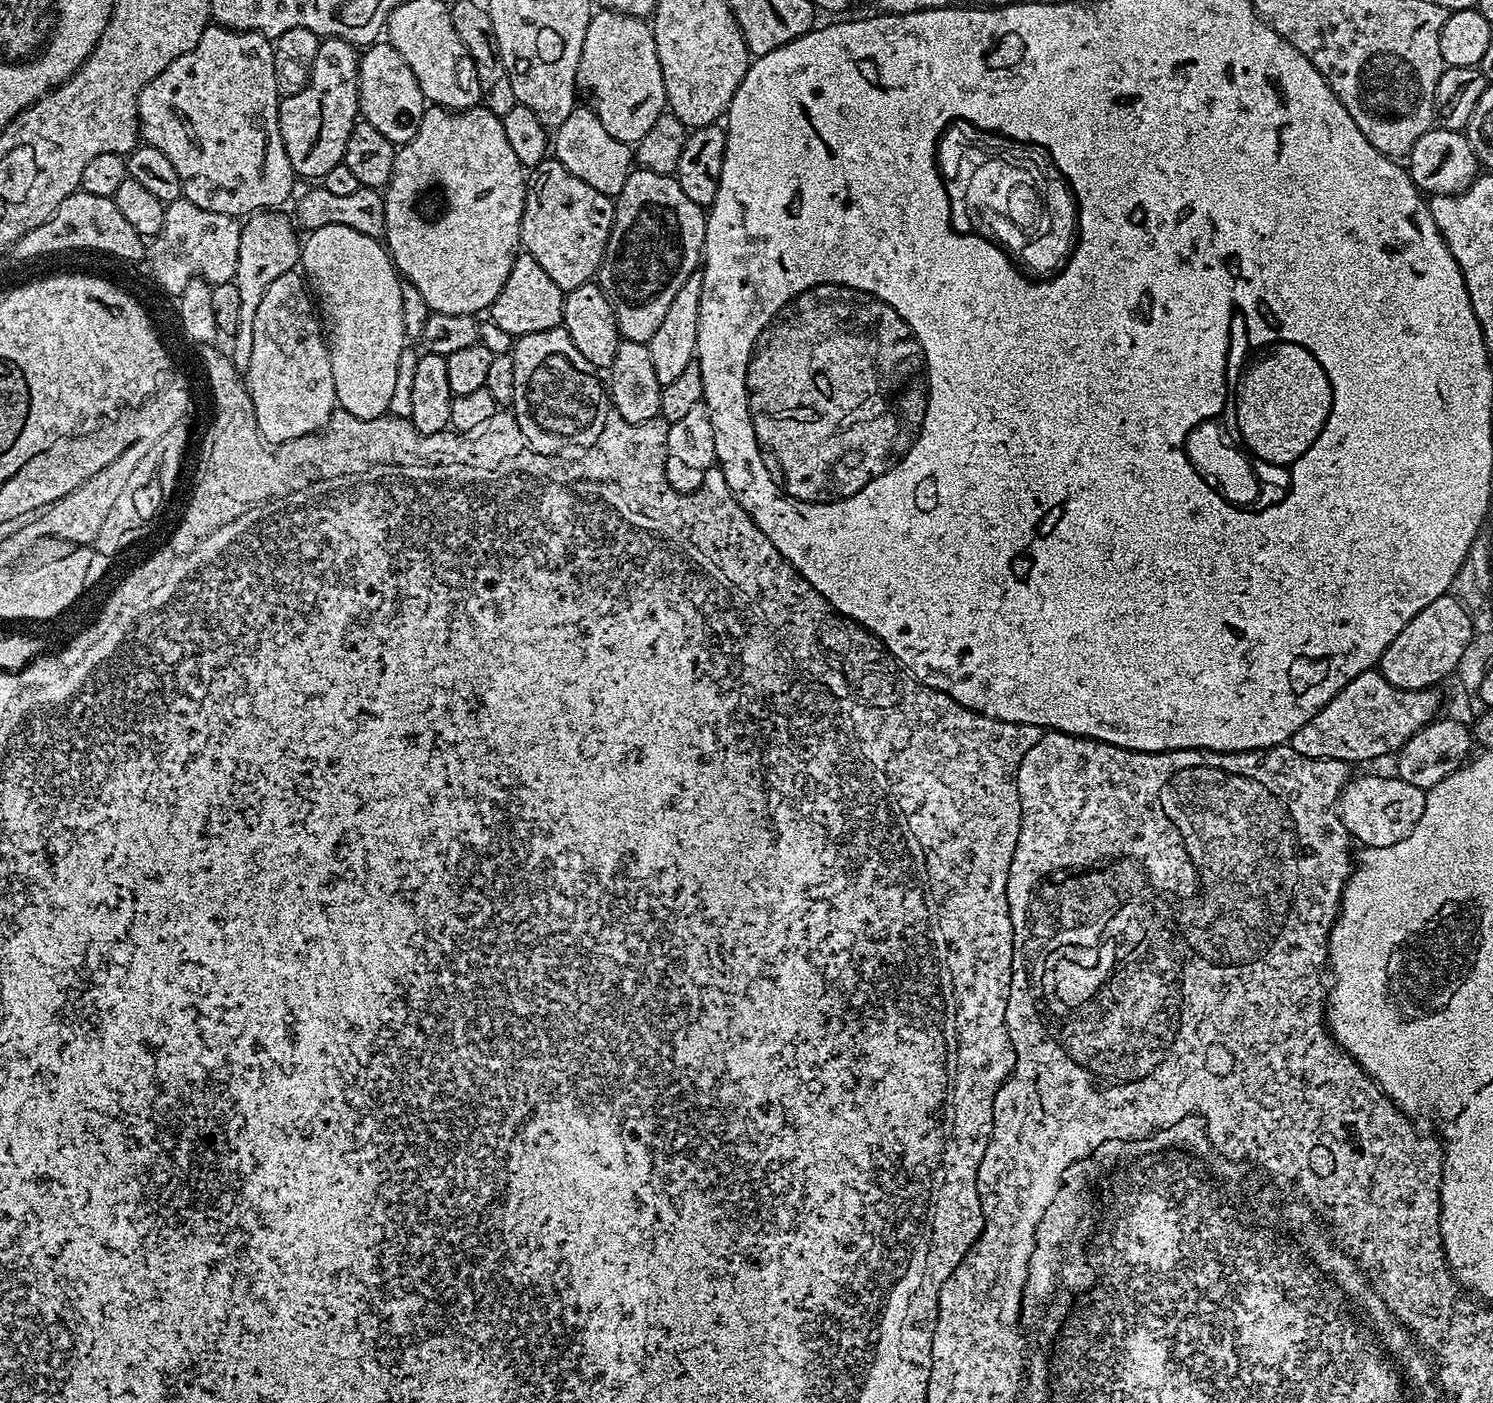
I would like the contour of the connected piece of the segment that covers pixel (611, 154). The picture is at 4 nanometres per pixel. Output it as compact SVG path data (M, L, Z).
M577 106L562 122L562 126L554 132L554 159L574 178L582 178L586 186L594 186L598 194L606 194L613 198L619 196L622 186L626 186L626 178L634 171L634 152L629 145L618 142L618 138L613 138L598 122L598 118L587 106Z

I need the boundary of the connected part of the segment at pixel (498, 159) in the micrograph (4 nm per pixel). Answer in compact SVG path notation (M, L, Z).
M435 106L425 107L422 126L418 134L396 153L394 170L386 185L386 191L383 193L386 206L386 230L383 239L386 241L386 247L397 273L407 283L418 286L418 294L422 294L429 310L455 316L475 317L476 312L482 311L483 308L484 311L491 309L494 298L498 298L502 286L506 286L506 278L510 278L510 270L522 248L520 227L524 217L524 199L528 197L530 187L529 181L524 181L524 176L526 176L526 169L522 166L522 162L518 162L518 157L514 155L514 150L510 147L503 119L492 113L489 108L477 106L463 110L449 110Z

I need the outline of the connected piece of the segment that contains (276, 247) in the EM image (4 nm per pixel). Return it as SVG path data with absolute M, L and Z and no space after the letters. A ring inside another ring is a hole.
M280 210L253 212L242 224L234 279L238 286L240 316L238 330L231 337L232 349L230 349L234 366L241 372L247 371L250 366L250 353L254 350L254 318L258 315L262 294L266 294L266 289L270 286L270 282L274 282L274 278L282 278L282 274L293 271L300 262L301 237L296 237L297 229L293 221L289 217L288 221L282 213Z

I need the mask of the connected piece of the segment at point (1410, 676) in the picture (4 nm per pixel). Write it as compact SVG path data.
M1454 595L1434 598L1434 602L1430 602L1426 610L1414 614L1414 618L1406 622L1402 634L1398 634L1398 638L1386 646L1378 665L1379 672L1384 675L1386 682L1390 682L1390 686L1402 690L1436 688L1439 680L1457 671L1459 659L1474 633L1470 617L1469 610Z

